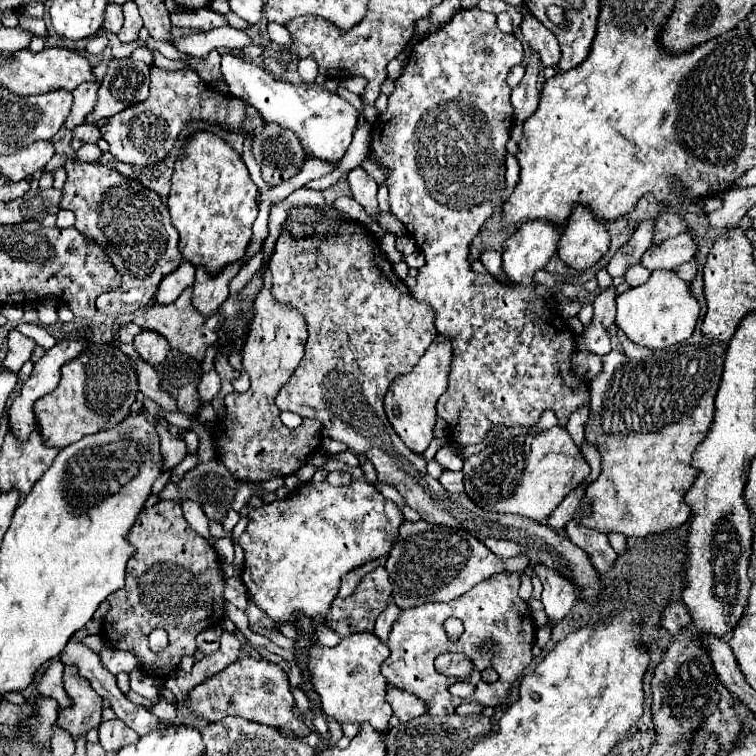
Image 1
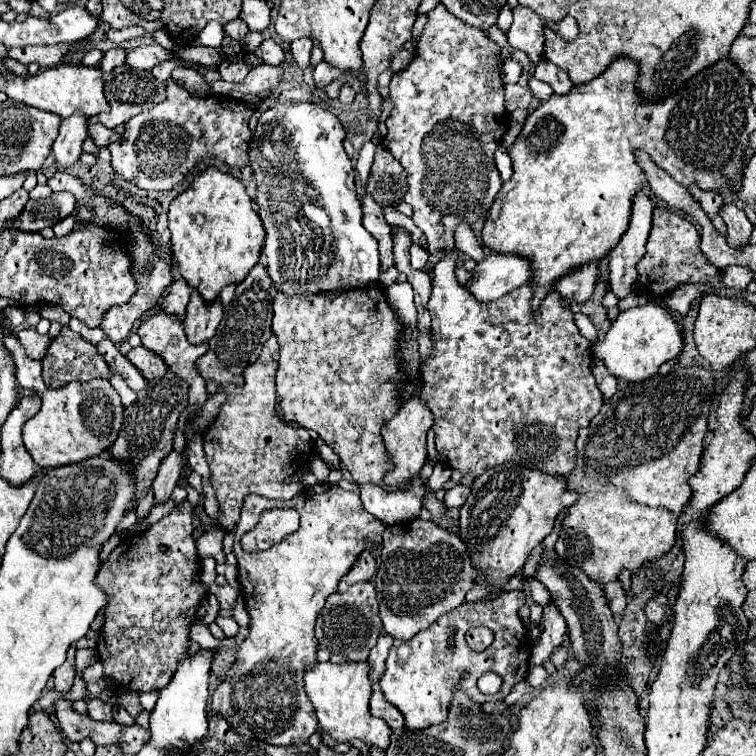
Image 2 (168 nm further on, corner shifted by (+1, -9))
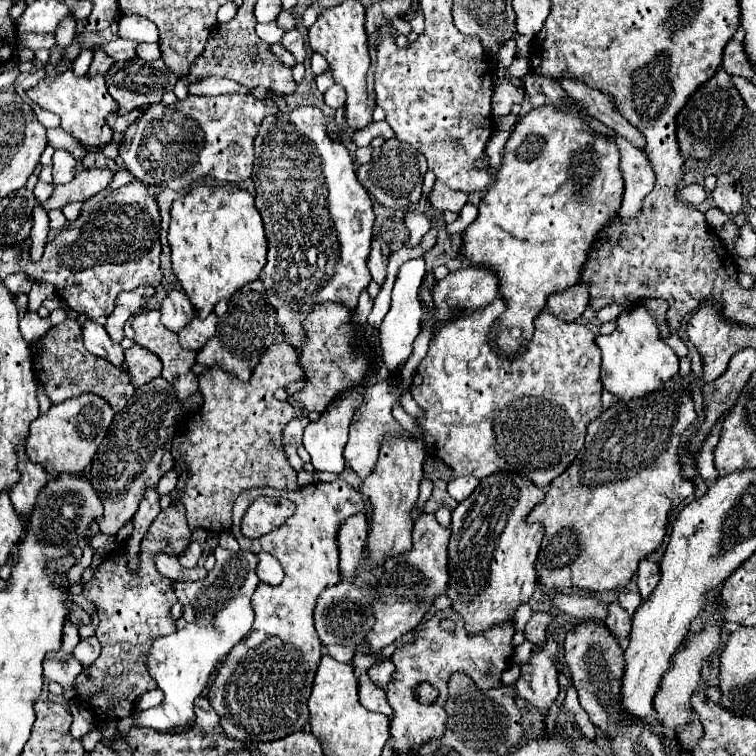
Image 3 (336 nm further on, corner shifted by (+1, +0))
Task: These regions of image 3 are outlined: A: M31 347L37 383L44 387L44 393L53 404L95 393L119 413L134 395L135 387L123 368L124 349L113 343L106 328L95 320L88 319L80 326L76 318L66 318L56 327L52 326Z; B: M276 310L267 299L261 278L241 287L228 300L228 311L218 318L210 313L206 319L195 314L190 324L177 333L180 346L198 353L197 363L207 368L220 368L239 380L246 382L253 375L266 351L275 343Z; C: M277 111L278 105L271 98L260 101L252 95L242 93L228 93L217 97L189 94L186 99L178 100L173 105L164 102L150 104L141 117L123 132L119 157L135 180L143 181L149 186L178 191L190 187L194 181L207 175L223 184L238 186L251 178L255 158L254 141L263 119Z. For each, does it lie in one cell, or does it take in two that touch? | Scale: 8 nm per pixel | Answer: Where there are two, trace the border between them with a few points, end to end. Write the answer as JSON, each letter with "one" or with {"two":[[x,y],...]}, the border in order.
{"A":{"two":[[81,326],[82,345],[90,353],[105,358],[123,369]]},"B":{"two":[[218,318],[214,334],[200,348],[198,353]]},"C":"one"}

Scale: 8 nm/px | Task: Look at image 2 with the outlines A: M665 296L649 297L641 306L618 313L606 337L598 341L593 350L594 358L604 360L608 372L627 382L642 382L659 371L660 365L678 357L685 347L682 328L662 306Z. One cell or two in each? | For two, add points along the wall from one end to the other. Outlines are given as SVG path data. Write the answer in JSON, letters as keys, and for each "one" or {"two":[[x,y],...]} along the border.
{"A":"one"}

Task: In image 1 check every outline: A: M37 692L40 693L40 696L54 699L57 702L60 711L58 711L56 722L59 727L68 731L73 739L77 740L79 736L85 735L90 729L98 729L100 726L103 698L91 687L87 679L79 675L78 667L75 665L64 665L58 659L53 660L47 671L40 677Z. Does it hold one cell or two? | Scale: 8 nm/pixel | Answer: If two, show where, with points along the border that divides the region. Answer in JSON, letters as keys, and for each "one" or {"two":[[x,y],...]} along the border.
{"A":{"two":[[64,665],[61,675],[62,686],[71,703],[60,709]]}}

